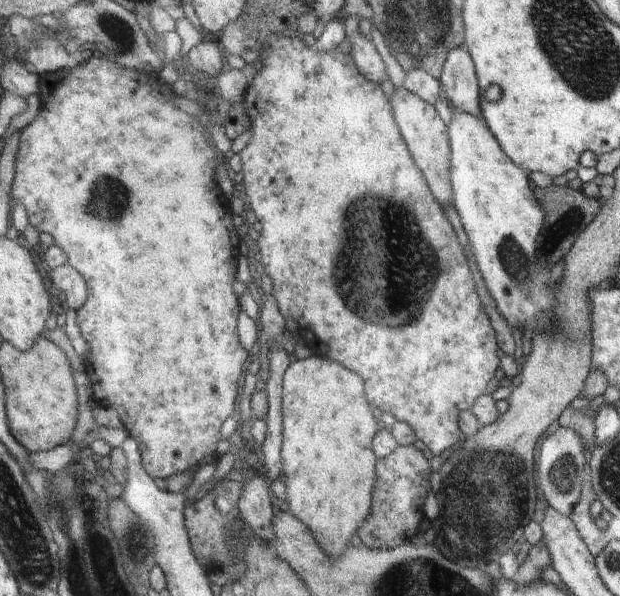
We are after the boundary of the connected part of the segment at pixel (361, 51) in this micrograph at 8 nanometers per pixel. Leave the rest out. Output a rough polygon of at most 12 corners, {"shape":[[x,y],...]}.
{"shape":[[345,19],[351,53],[371,82],[388,79],[384,61],[370,40],[358,33],[358,20]]}

